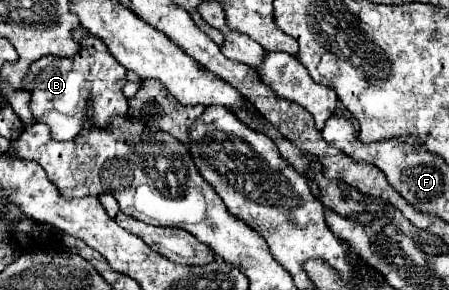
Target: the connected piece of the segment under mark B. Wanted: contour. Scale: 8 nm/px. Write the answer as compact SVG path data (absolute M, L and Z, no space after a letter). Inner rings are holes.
M91 33L83 35L83 51L79 51L79 55L75 55L71 59L39 59L39 61L31 63L31 67L27 71L27 87L25 87L25 91L31 93L29 109L37 121L43 121L51 127L53 139L71 141L83 129L85 121L89 119L87 117L89 111L93 111L93 125L97 125L97 127L105 127L109 123L109 119L115 115L127 115L127 97L123 95L123 87L127 83L125 73L127 73L127 69L123 65L115 63L115 59L105 51L105 43L99 37L95 37Z

